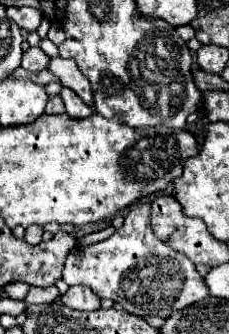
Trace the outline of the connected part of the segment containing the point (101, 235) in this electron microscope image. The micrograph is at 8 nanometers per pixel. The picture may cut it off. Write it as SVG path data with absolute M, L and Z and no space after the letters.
M110 226L98 232L91 233L91 235L81 237L79 243L81 243L81 245L93 245L93 243L97 243L97 241L103 241L103 239L109 238L115 231L116 229L113 226Z

